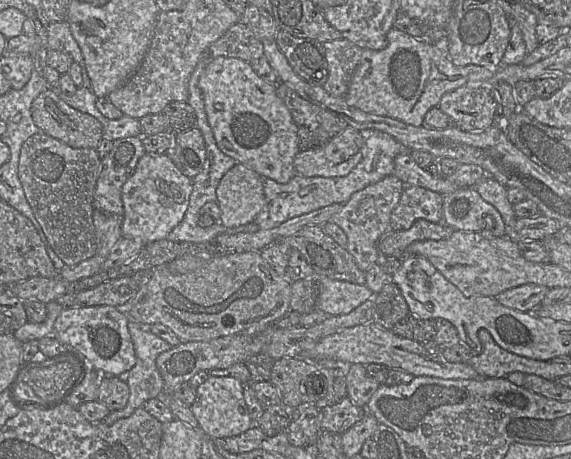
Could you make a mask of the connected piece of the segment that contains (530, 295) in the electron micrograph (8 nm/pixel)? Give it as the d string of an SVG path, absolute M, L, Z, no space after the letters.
M529 283L503 291L495 298L506 307L527 312L540 306L548 291L546 286Z

